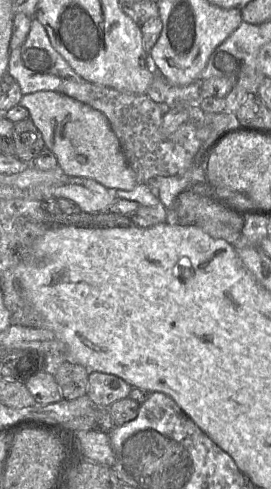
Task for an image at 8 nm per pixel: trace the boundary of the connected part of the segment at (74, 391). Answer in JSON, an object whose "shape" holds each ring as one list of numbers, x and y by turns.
{"shape":[[63,362,57,369,54,378,62,397,65,400,75,400,87,395,88,370,77,363]]}

